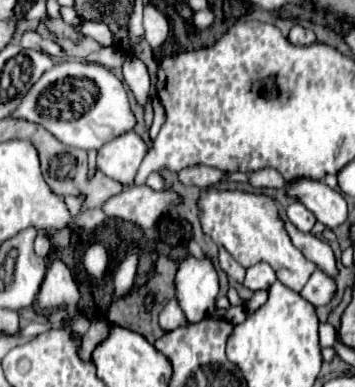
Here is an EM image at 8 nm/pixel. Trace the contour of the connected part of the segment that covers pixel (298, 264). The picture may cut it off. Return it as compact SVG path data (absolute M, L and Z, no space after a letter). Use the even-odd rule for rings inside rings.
M211 190L209 194L203 192L201 196L201 224L203 230L219 244L229 250L229 254L243 266L249 268L257 262L267 262L277 272L277 278L291 290L299 292L311 274L317 270L313 262L309 262L301 250L297 250L285 228L283 222L277 218L277 204L269 196L259 194L245 194L245 192L217 192Z

